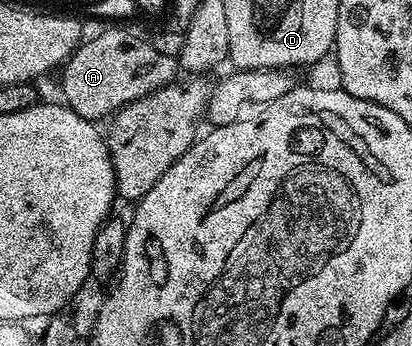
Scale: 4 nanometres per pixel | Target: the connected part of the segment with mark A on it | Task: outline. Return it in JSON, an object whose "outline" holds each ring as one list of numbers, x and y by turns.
{"outline":[[107,26,104,32,99,32,95,37,90,40,90,38,84,39,82,43,80,43,79,47,75,49,75,53,71,55,69,59,67,59,67,63,62,65,61,73,63,72,63,77,60,78,59,84,63,87,63,96,61,96,62,103,66,104,67,107,71,108,77,114,81,114,81,118,85,118,86,120,92,122,99,122,99,119,102,116,105,118,110,117,112,114,119,111,124,105,133,103,133,101,137,99,143,99,147,95,153,94,155,91,161,90,162,87,169,87,172,84,176,83,177,77,175,75,180,75,181,69,179,67,178,59,174,56,170,56,169,54,161,54,158,50,153,50,153,46,151,45,150,39,138,36,135,32,130,32,127,29,127,26]]}

